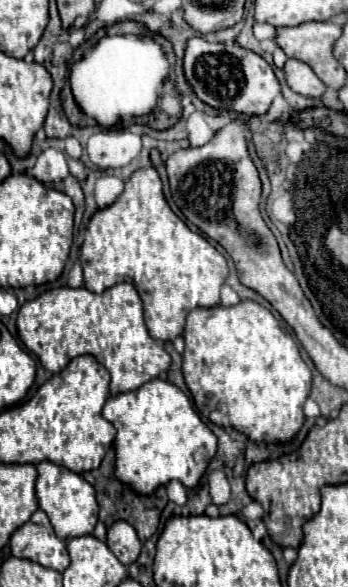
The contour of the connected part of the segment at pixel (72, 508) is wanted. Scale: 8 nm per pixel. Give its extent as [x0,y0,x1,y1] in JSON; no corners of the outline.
[35,462,99,540]

